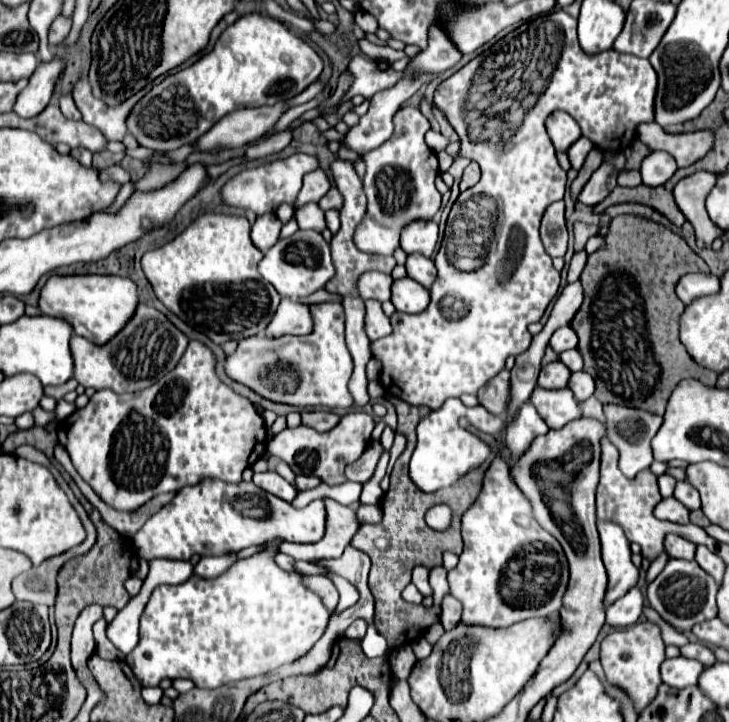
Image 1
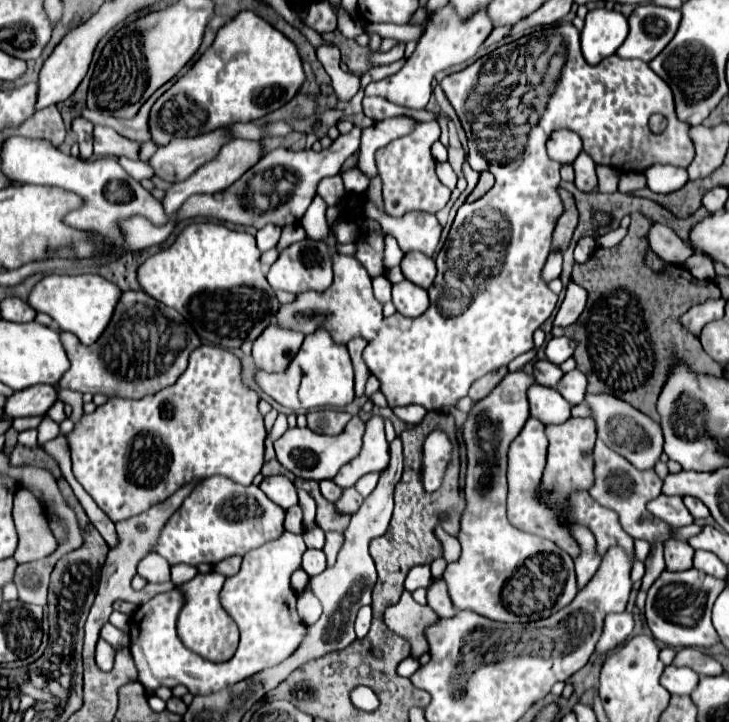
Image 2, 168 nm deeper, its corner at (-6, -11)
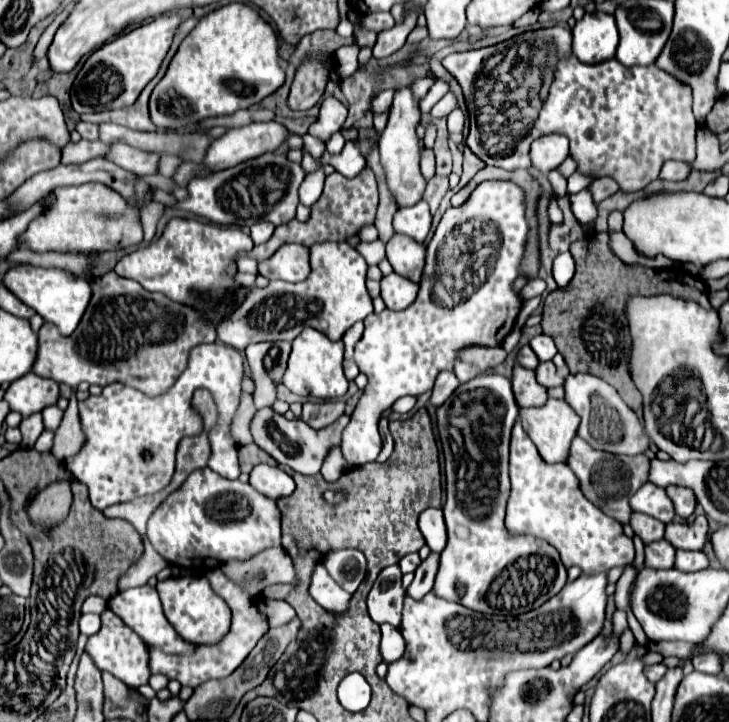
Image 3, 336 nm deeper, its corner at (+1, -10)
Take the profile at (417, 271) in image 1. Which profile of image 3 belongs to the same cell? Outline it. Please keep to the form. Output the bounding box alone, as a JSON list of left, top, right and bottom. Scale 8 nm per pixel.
[386,234,426,282]

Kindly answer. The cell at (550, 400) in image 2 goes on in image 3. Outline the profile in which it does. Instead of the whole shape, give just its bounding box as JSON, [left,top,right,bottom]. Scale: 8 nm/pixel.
[512,366,548,408]

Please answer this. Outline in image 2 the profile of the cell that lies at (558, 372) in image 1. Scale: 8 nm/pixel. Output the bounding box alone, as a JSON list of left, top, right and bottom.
[533,361,563,387]

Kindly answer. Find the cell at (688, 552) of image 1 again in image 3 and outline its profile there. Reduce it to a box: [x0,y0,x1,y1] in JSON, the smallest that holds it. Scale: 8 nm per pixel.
[646,540,676,570]

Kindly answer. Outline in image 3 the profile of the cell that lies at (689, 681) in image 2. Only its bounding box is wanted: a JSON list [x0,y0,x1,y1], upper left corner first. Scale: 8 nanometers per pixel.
[644,664,668,684]

